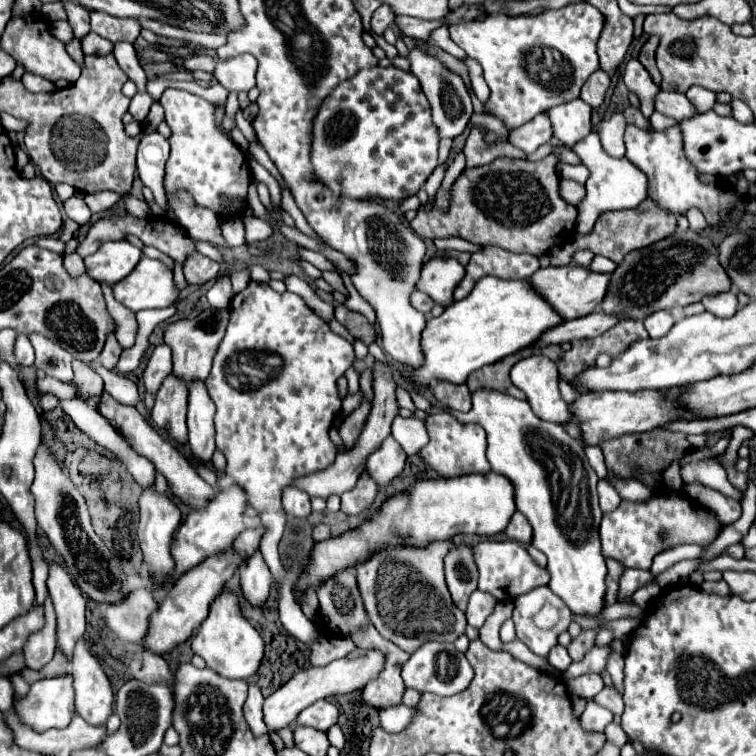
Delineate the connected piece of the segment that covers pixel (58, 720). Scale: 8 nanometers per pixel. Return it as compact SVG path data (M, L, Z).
M71 673L53 679L41 679L31 685L31 691L21 703L15 703L13 711L19 719L35 731L61 729L71 723L75 713L73 703L73 677Z

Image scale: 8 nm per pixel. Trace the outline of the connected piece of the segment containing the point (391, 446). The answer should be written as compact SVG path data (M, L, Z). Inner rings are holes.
M385 439L383 445L369 455L367 459L367 471L369 475L373 475L373 481L379 485L379 489L385 489L391 485L391 481L403 471L405 467L405 451L401 449L401 445L393 439Z

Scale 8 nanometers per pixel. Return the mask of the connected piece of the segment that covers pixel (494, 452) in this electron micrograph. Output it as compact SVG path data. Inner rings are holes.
M473 391L473 409L469 413L457 413L451 411L459 421L463 423L477 423L487 431L487 459L491 463L491 469L499 475L505 475L511 479L515 487L515 503L517 511L521 511L527 521L533 527L533 545L547 555L547 569L551 575L549 589L559 595L565 605L571 609L573 615L585 615L595 617L605 607L605 557L601 555L601 543L599 543L599 523L601 523L601 509L599 509L599 497L597 497L597 475L593 467L589 465L585 451L575 439L569 439L565 429L557 423L549 423L539 419L531 407L529 401L515 399L501 391Z

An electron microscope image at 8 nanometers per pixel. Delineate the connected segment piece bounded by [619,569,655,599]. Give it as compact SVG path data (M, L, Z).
M625 569L623 577L621 577L621 589L619 589L619 597L631 597L633 591L637 591L637 587L643 587L645 581L655 581L655 575L651 571L637 571L637 569Z

